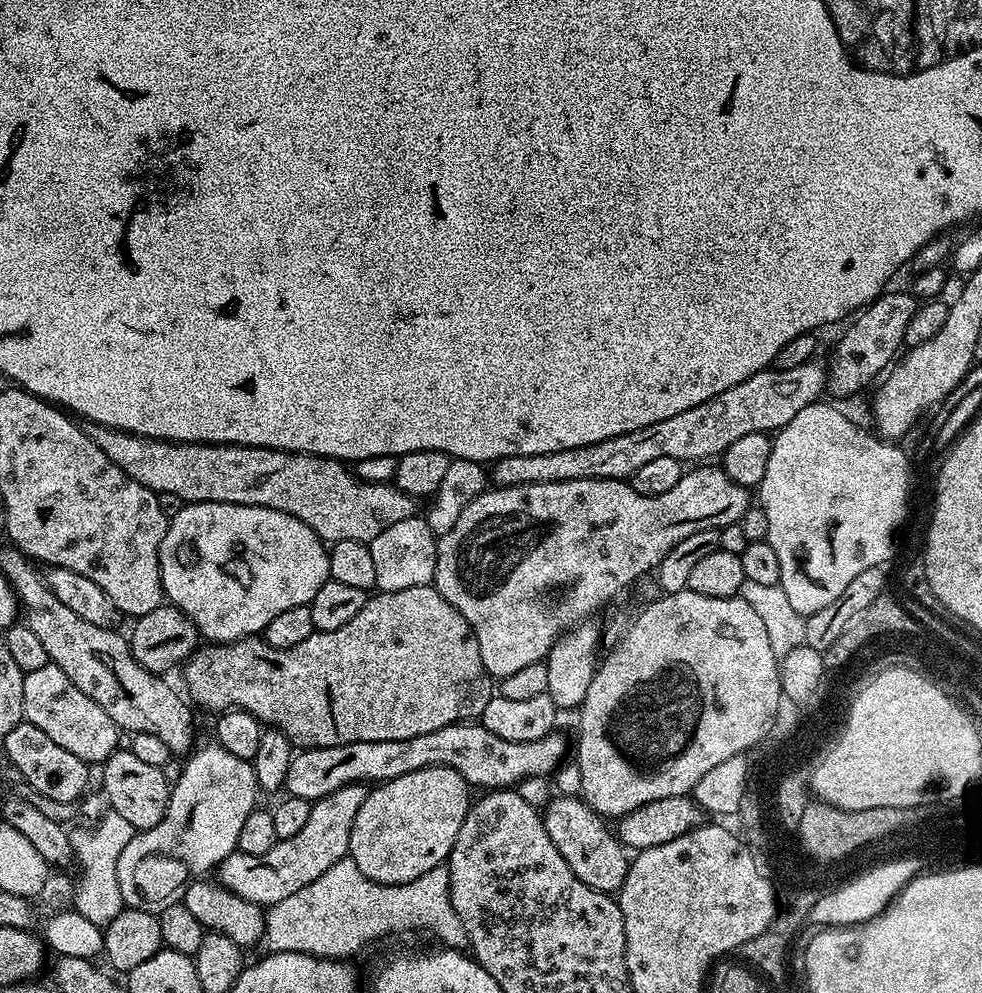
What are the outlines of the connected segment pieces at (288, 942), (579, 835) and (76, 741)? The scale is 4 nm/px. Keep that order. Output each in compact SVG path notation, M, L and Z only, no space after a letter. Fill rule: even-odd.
M345 858L314 878L310 886L302 886L302 890L282 898L282 902L267 905L262 944L268 952L297 952L322 956L325 960L344 960L379 936L412 932L415 928L437 936L445 948L456 951L468 948L466 926L462 926L462 918L458 918L450 902L447 867L426 870L414 882L383 884L366 878L351 858Z
M573 794L553 795L543 809L542 819L546 834L550 834L550 842L558 846L558 854L566 858L566 866L570 866L579 880L599 892L619 893L628 873L630 856L605 817L598 815L579 795Z
M51 662L42 666L42 670L25 672L22 706L27 723L38 726L38 730L42 730L42 734L47 734L53 742L58 742L62 750L70 750L70 754L82 758L89 766L103 765L117 751L119 744L116 743L122 739L110 714L106 714L94 698L86 698L86 694L82 694L82 690L78 690L66 674L62 674L59 666Z

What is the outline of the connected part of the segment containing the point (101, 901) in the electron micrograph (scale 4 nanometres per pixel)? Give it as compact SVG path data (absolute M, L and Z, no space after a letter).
M107 809L100 821L90 828L72 828L69 841L74 860L80 864L80 880L74 898L74 910L88 921L101 928L118 916L125 907L124 899L118 885L117 864L121 852L126 848L136 830L122 815Z

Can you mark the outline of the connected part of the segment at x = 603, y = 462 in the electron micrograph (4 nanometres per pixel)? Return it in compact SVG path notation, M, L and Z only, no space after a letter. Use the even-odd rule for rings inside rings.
M816 363L794 366L794 370L759 372L698 406L690 406L690 410L682 410L682 414L674 414L674 418L662 418L662 422L650 422L650 426L642 426L614 438L590 442L590 446L554 450L554 454L518 454L502 458L491 465L491 483L505 488L534 482L628 480L638 466L654 458L674 458L681 462L711 461L711 456L719 457L728 449L730 442L742 438L742 434L775 433L784 428L798 410L806 410L806 406L817 403L826 392L826 368L823 363Z

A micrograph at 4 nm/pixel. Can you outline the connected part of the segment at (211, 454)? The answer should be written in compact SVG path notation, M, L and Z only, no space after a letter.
M99 426L93 427L90 435L92 441L102 450L102 454L106 454L106 458L110 458L110 462L114 462L127 476L134 478L134 482L146 486L154 493L169 491L171 494L178 494L183 501L194 504L198 502L230 502L242 506L262 506L270 510L282 510L282 514L290 514L294 518L306 522L306 526L310 526L310 530L317 532L320 539L325 542L335 542L337 540L371 542L374 538L378 538L378 534L382 534L382 530L386 530L386 526L394 526L394 522L402 522L406 518L417 515L418 512L417 501L397 488L395 483L371 484L368 480L361 480L345 461L326 458L325 456L311 456L309 452L283 452L273 448L251 448L250 446L238 446L237 444L175 444L169 440L151 440L145 436L135 436L132 432L119 432L117 428L102 428Z

